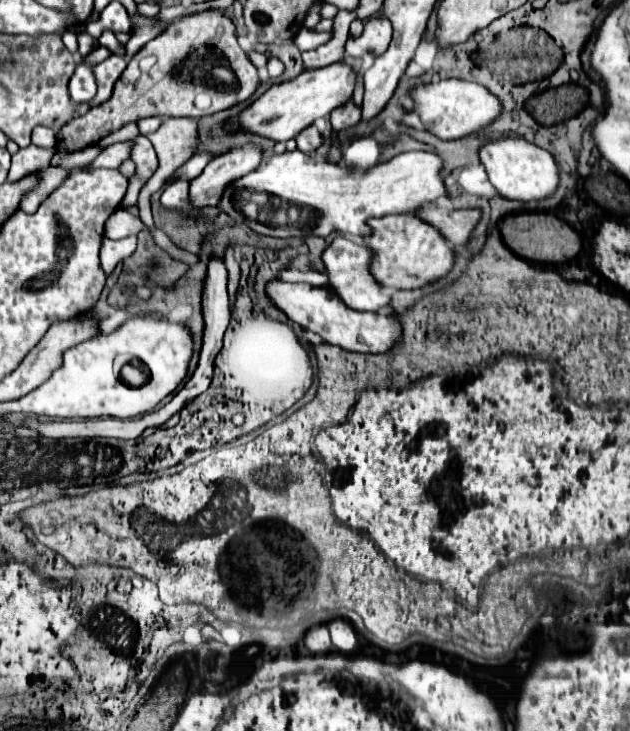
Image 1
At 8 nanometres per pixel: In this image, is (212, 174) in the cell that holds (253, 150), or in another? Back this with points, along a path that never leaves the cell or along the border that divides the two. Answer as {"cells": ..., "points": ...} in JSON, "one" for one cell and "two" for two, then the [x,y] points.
{"cells":"one","points":[[241,166]]}

